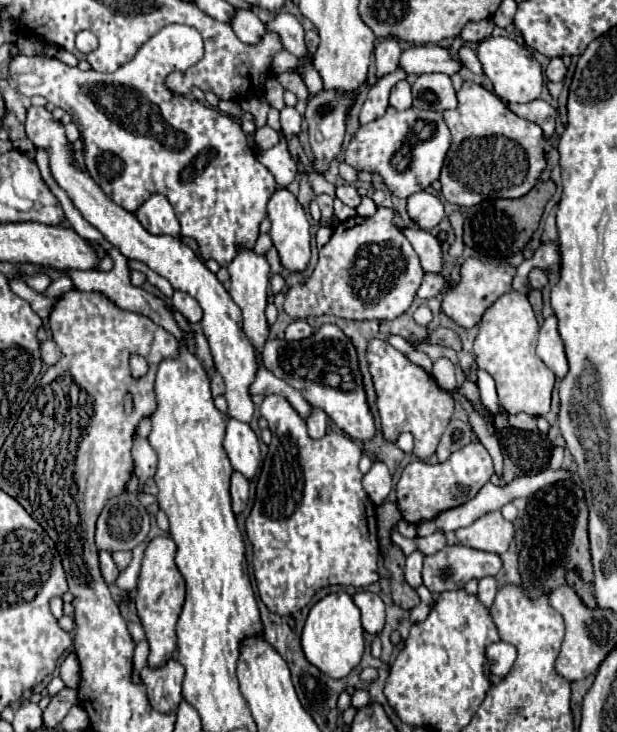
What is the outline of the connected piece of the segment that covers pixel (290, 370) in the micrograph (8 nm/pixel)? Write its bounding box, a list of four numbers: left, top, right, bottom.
[263,324,375,440]

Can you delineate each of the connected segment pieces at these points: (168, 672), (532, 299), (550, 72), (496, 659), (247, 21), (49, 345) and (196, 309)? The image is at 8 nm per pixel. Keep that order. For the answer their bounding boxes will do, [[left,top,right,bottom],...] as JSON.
[[141,658,183,712],[528,290,544,326],[545,58,567,82],[487,642,517,678],[231,10,265,44],[41,338,61,366],[171,290,203,324]]

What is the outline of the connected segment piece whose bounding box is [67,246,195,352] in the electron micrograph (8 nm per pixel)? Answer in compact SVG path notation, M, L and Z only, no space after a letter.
M111 246L111 254L113 254L113 268L111 269L111 272L101 272L101 270L67 270L67 274L69 274L69 276L73 278L73 282L75 282L75 288L77 288L77 290L83 290L83 292L103 292L103 294L105 294L113 304L117 304L119 308L129 310L129 312L135 312L135 314L143 314L143 316L151 318L155 324L163 326L169 334L173 334L173 336L181 336L181 338L187 338L189 350L195 352L193 338L191 338L189 334L185 334L183 330L179 330L179 326L175 324L175 320L173 320L171 312L167 310L165 302L159 300L157 296L145 292L143 288L133 286L133 284L129 282L129 266L127 266L127 258L125 258L115 246Z

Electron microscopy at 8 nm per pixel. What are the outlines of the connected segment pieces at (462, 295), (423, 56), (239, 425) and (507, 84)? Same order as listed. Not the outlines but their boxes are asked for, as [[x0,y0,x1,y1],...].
[[442,258,515,328],[399,44,461,76],[225,418,259,480],[477,38,543,102]]

